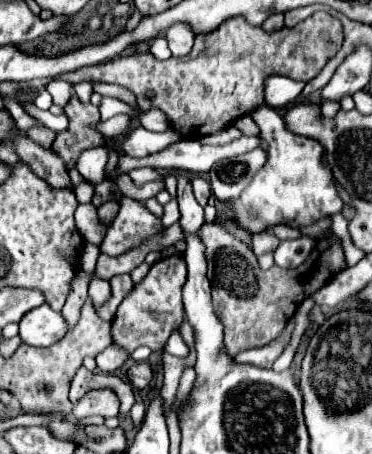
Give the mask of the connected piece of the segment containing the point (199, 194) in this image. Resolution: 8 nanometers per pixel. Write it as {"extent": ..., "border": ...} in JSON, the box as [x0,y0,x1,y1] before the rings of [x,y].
{"extent":[191,177,211,207],"border":[[[195,177],[195,179],[191,181],[191,185],[193,185],[193,193],[195,193],[197,203],[199,203],[201,207],[205,207],[207,201],[209,201],[209,197],[211,197],[211,185],[209,185],[203,177]]]}

